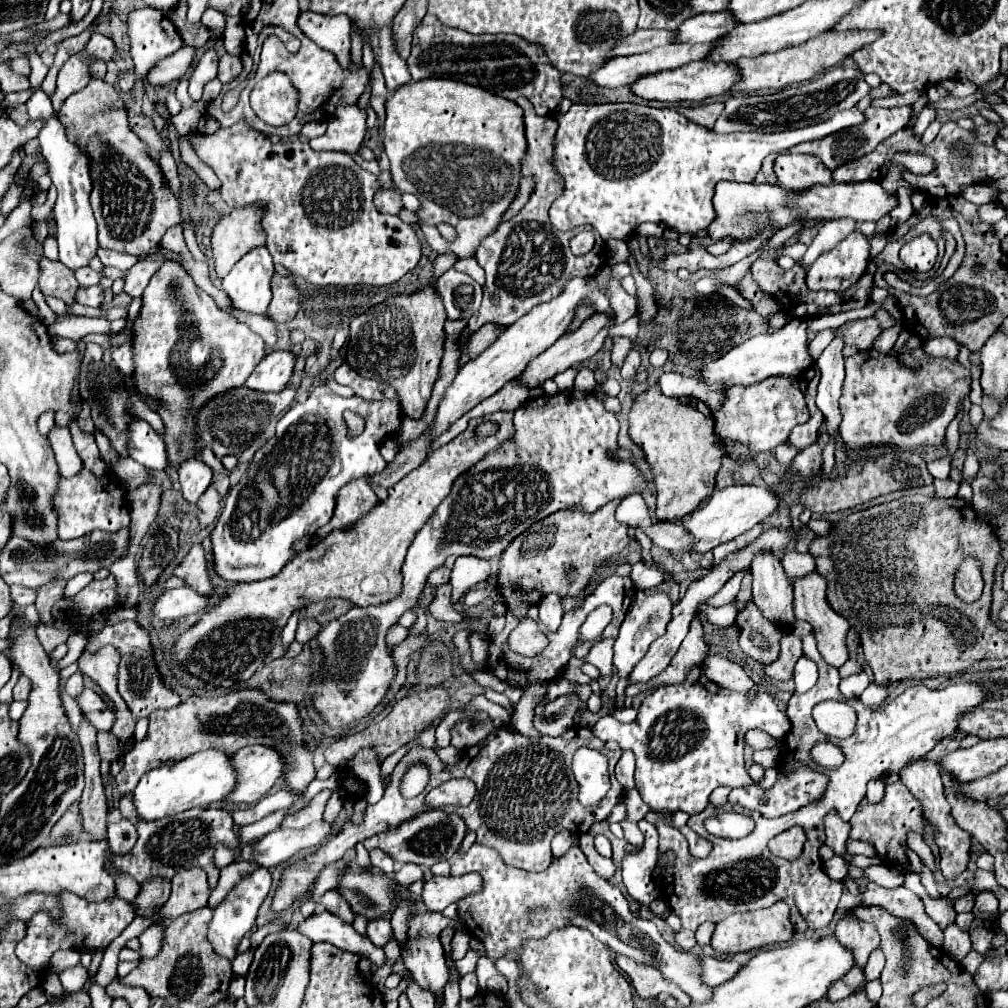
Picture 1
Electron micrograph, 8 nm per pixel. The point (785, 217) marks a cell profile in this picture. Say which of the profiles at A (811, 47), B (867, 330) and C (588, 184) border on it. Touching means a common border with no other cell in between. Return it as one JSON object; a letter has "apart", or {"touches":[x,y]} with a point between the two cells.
{"A":"apart","B":"apart","C":{"touches":[713,194]}}

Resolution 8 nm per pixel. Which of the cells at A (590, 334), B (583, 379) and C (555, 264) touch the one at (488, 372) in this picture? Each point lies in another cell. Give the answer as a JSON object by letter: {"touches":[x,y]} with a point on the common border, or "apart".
{"A":{"touches":[541,353]},"B":"apart","C":{"touches":[551,298]}}

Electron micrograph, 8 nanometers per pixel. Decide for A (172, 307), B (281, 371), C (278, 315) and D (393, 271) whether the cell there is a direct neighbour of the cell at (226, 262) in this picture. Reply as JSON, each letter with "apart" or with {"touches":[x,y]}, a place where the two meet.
{"A":"apart","B":"apart","C":"apart","D":{"touches":[262,225]}}

